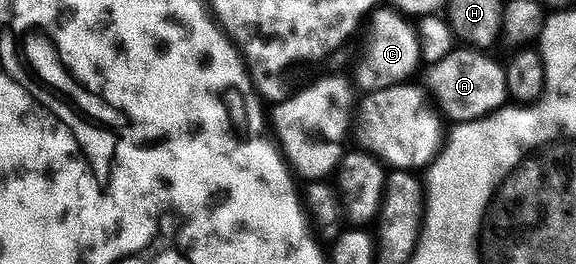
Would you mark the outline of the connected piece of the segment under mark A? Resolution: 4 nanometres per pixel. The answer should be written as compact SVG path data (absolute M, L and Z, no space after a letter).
M462 45L440 57L440 61L429 64L425 70L425 90L432 96L437 110L447 120L478 119L481 115L499 110L507 102L506 68L502 63L498 64L485 50Z

